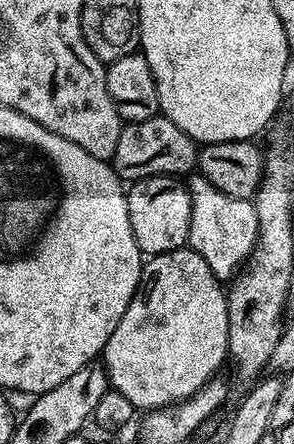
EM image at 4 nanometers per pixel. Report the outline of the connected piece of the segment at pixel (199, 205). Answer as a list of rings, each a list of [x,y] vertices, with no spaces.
[[[200,174],[190,175],[187,187],[192,204],[188,247],[194,248],[203,262],[211,266],[211,274],[215,274],[217,280],[232,281],[258,245],[260,226],[256,203],[223,194],[223,190],[211,186],[211,182]]]

